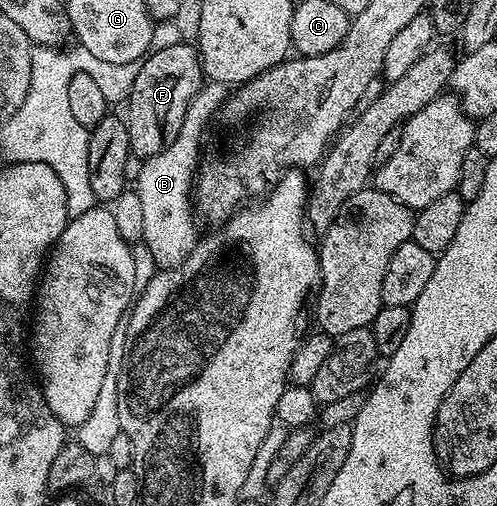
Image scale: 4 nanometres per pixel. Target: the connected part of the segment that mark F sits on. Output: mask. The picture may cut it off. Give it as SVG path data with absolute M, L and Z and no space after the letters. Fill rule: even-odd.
M179 41L165 50L157 50L138 65L137 75L127 99L129 149L134 159L144 160L163 152L169 140L179 136L179 128L183 128L183 116L187 116L191 100L201 90L201 55L192 45L185 45L184 41Z

